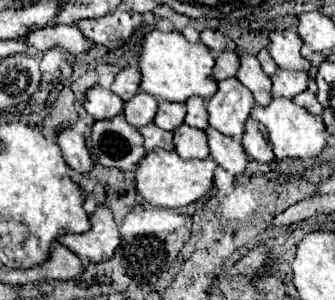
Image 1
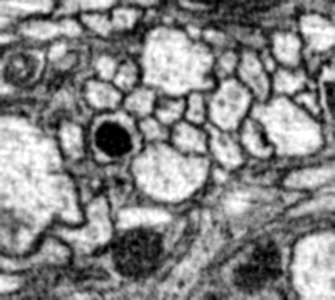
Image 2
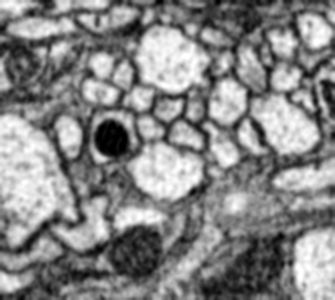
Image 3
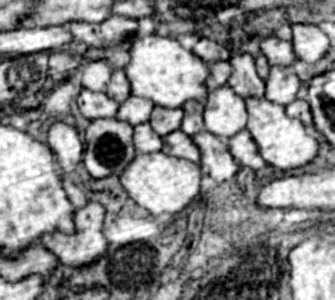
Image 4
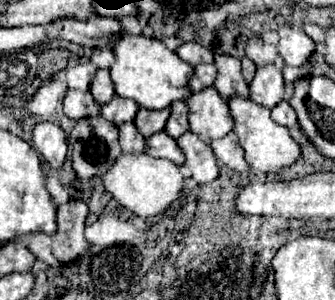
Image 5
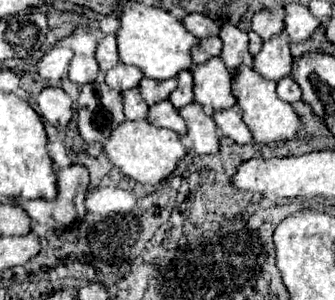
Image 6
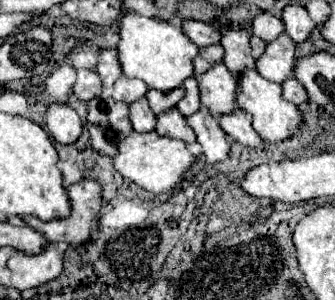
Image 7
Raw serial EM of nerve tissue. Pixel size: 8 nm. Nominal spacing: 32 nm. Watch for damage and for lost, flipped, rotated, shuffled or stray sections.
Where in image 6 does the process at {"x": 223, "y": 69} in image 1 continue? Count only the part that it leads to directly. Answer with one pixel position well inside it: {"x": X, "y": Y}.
{"x": 208, "y": 48}

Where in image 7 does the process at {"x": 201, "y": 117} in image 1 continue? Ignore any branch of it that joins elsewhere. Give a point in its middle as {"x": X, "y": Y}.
{"x": 190, "y": 105}

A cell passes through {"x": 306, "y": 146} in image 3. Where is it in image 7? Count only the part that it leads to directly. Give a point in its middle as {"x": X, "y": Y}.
{"x": 276, "y": 120}

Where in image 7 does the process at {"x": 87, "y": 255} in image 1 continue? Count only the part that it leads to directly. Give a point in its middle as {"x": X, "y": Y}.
{"x": 87, "y": 199}

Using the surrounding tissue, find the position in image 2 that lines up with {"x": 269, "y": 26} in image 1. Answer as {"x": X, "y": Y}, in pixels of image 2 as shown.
{"x": 274, "y": 27}

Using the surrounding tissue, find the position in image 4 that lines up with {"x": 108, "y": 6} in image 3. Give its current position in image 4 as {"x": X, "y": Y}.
{"x": 106, "y": 19}

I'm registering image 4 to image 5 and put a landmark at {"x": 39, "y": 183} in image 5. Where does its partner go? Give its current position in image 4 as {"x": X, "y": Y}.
{"x": 54, "y": 182}

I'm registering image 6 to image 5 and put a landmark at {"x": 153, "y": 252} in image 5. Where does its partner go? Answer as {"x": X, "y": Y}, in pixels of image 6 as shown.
{"x": 154, "y": 223}

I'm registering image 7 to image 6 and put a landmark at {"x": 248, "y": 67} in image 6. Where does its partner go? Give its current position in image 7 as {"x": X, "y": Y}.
{"x": 255, "y": 73}

